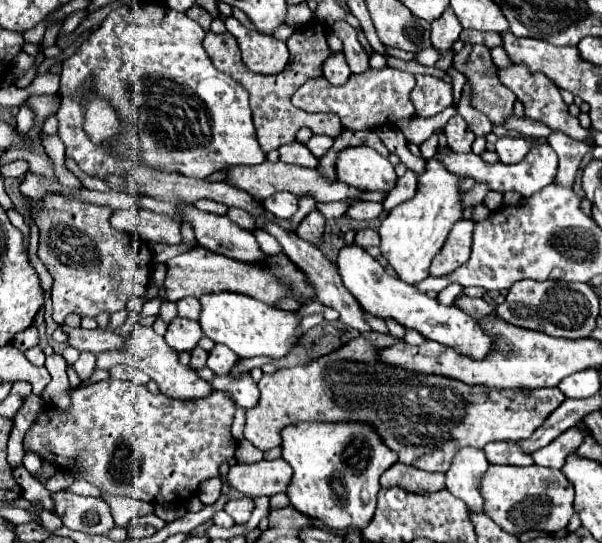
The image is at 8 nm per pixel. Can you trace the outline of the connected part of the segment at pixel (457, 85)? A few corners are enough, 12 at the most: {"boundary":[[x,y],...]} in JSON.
{"boundary":[[454,67],[448,69],[452,78],[453,106],[457,107],[466,82]]}

